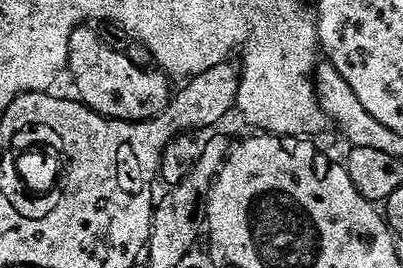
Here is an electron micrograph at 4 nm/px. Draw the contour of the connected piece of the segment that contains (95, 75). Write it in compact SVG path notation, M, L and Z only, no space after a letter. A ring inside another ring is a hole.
M92 25L78 26L75 32L71 32L69 41L69 65L68 73L73 73L73 82L77 85L80 101L84 102L89 109L105 118L117 118L121 122L147 122L150 118L158 118L165 112L171 101L171 90L169 94L170 79L160 69L137 67L135 63L120 49L108 46L93 30Z

